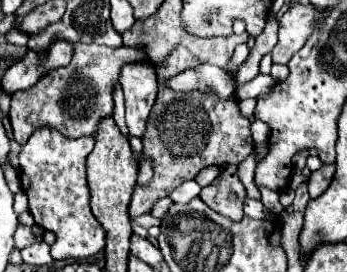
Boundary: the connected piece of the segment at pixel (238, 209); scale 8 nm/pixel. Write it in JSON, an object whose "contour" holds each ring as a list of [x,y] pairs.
{"contour":[[[237,164],[221,166],[219,176],[201,190],[199,198],[211,206],[211,210],[219,212],[221,216],[229,216],[233,222],[239,222],[243,218],[245,186],[237,176]]]}

